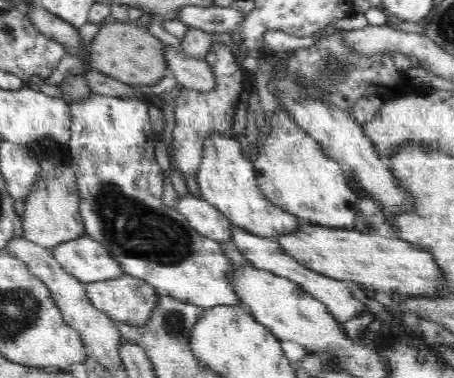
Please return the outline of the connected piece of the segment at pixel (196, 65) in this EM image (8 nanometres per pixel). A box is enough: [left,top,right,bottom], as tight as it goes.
[165,46,216,92]

